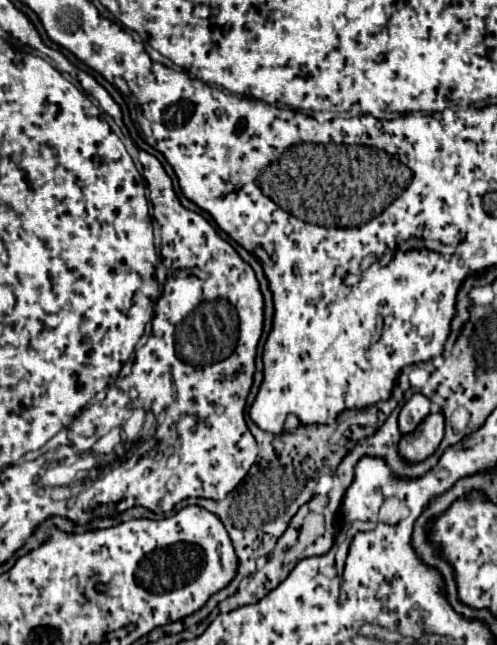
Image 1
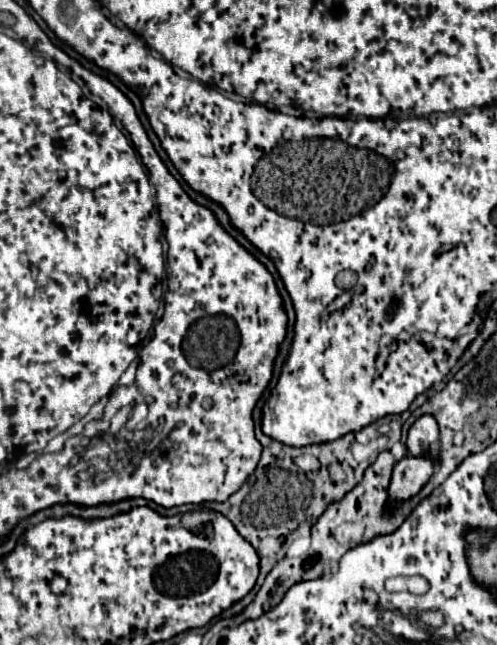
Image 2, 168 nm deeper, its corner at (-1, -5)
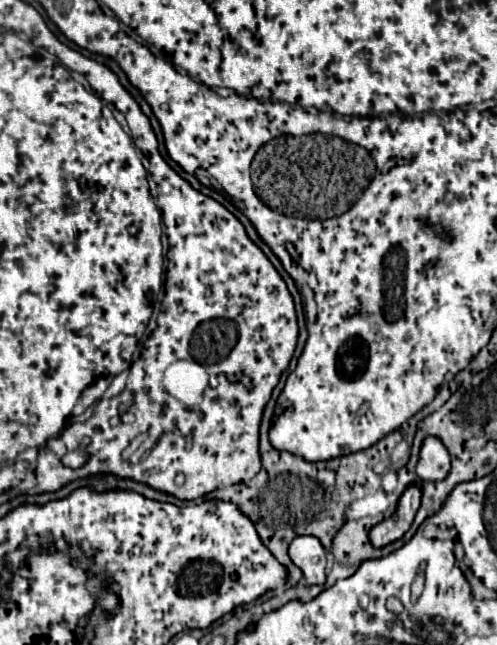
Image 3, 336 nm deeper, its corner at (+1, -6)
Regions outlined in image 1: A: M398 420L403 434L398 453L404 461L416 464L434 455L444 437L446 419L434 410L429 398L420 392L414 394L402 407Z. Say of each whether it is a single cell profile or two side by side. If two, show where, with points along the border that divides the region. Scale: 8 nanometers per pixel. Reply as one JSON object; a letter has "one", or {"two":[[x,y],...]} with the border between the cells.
{"A":{"two":[[434,410],[411,432],[403,435]]}}

